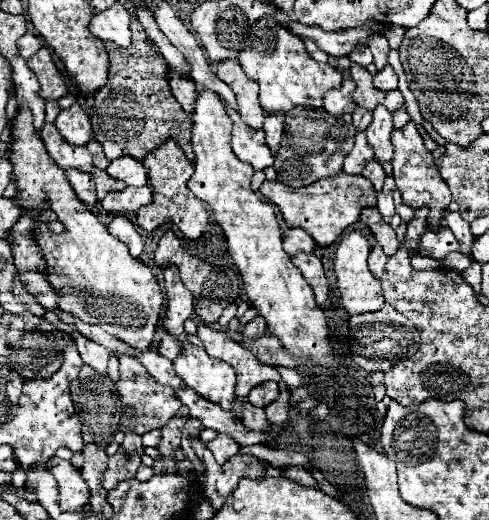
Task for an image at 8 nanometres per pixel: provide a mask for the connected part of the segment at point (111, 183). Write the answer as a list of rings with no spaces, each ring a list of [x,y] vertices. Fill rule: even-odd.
[[[98,170],[94,176],[96,176],[96,194],[98,194],[98,200],[102,200],[108,192],[116,192],[116,190],[126,188],[120,180],[114,180],[104,170]]]

